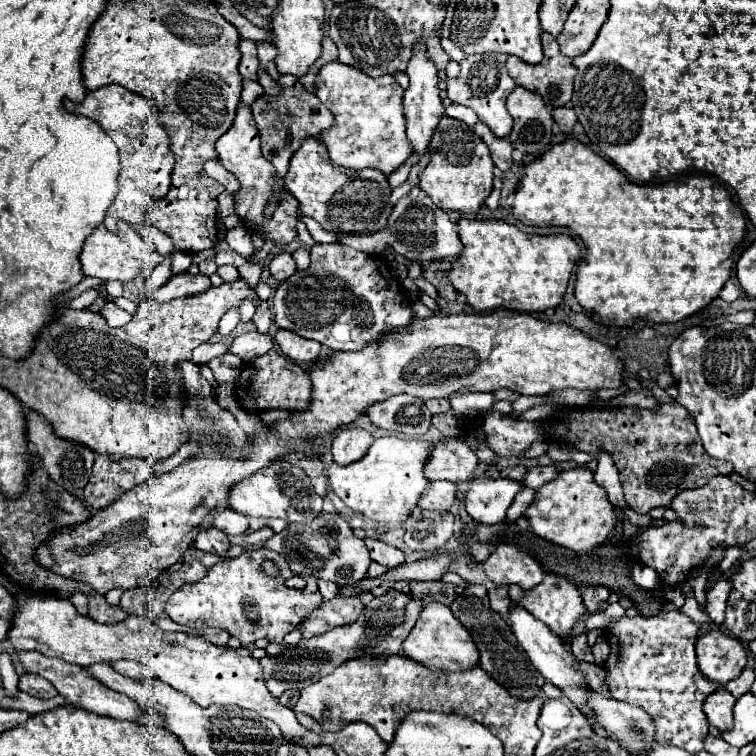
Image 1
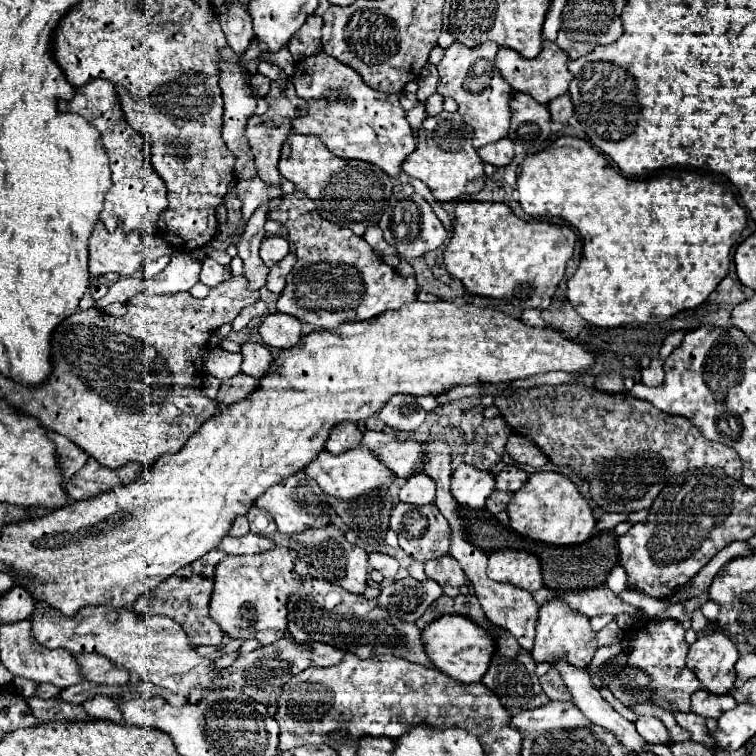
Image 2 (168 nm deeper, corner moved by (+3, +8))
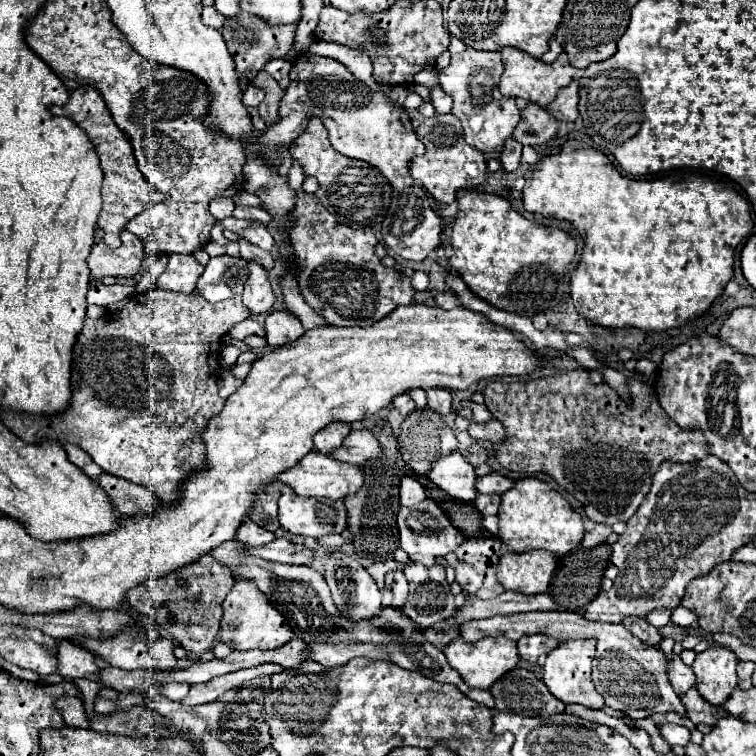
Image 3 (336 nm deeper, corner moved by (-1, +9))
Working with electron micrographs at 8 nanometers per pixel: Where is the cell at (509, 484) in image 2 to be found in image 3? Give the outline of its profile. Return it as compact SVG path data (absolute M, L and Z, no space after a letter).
M491 472L479 478L479 494L505 494L507 490L513 488L513 484L515 480L501 476L497 472Z

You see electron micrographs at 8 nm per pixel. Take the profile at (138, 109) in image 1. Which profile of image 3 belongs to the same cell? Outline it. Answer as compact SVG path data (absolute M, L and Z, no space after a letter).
M81 86L77 90L71 92L71 98L67 104L63 106L51 106L49 108L55 116L69 116L73 118L89 136L89 140L93 142L99 158L101 158L101 166L105 170L105 180L103 180L103 210L99 214L99 228L103 228L105 236L103 240L111 246L119 246L119 234L125 230L125 224L135 218L137 214L141 214L145 208L157 204L163 200L163 194L151 186L151 182L147 182L145 174L139 170L135 154L133 154L133 146L127 138L127 134L123 134L123 130L119 130L119 126L113 122L111 112L105 106L105 100L101 96L101 92L95 86Z

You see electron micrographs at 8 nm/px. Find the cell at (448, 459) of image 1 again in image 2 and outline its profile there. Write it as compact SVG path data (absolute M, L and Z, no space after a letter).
M365 431L361 445L379 455L379 461L385 463L397 477L409 479L413 469L425 463L425 455L421 451L421 443L417 441L397 441L393 435L379 431Z

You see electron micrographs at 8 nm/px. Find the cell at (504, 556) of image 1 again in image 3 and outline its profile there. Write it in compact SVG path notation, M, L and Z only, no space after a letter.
M545 550L527 552L505 552L499 558L497 580L505 590L521 594L543 594L551 584L557 558Z

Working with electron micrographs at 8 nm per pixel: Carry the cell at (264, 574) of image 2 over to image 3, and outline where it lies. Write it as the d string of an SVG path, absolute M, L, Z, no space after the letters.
M235 580L231 592L227 594L223 606L223 620L221 620L221 642L229 644L235 650L271 650L279 648L293 638L291 626L285 622L285 616L269 602L269 598L257 588L253 580Z

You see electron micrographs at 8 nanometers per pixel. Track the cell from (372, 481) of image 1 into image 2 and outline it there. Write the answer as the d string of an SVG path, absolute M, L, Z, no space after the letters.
M357 447L353 451L345 451L339 455L331 455L329 451L321 451L305 469L305 475L311 477L327 495L337 499L355 499L369 491L379 491L383 485L391 487L395 483L393 473L365 447Z

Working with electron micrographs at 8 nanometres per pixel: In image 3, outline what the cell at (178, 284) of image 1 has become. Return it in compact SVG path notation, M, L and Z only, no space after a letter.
M171 254L167 270L157 280L157 288L189 294L195 290L201 274L203 266L195 260L193 254Z

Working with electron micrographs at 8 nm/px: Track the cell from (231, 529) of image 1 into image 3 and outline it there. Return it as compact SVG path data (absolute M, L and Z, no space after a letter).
M245 520L243 524L241 524L241 528L237 530L237 536L235 536L239 542L243 542L243 544L247 544L247 546L259 546L259 544L267 544L267 542L271 542L273 538L275 538L275 534L273 532L269 532L269 530L265 530L265 528L261 528L261 526L257 526L253 520Z

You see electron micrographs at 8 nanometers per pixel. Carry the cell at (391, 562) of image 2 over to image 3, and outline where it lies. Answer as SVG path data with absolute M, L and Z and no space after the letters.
M395 570L393 572L393 584L391 584L391 590L393 590L393 602L391 602L391 606L393 608L401 608L403 604L405 604L405 598L407 598L407 588L409 588L409 584L407 584L407 578L405 578L405 574L403 574L403 570Z

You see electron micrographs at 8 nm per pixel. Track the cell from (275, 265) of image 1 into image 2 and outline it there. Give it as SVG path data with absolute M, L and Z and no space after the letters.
M273 235L273 237L265 237L263 245L261 245L261 259L267 267L273 267L275 263L279 263L285 255L289 253L289 243L287 239Z

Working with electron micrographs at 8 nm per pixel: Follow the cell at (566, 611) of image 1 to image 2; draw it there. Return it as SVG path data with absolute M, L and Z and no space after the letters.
M555 599L555 601L549 601L547 605L543 605L539 609L537 637L535 637L535 647L533 647L531 655L537 663L549 663L551 665L555 659L567 659L567 663L571 663L573 667L589 667L589 663L591 663L591 659L599 647L619 643L621 639L623 639L623 631L619 629L619 625L615 621L609 623L605 629L593 633L587 617L577 615L563 601Z

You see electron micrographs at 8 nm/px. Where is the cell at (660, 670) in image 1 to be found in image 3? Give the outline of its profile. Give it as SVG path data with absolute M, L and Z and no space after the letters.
M671 654L667 658L667 676L669 676L677 694L685 694L689 688L693 688L697 684L693 668L683 664L679 654Z

